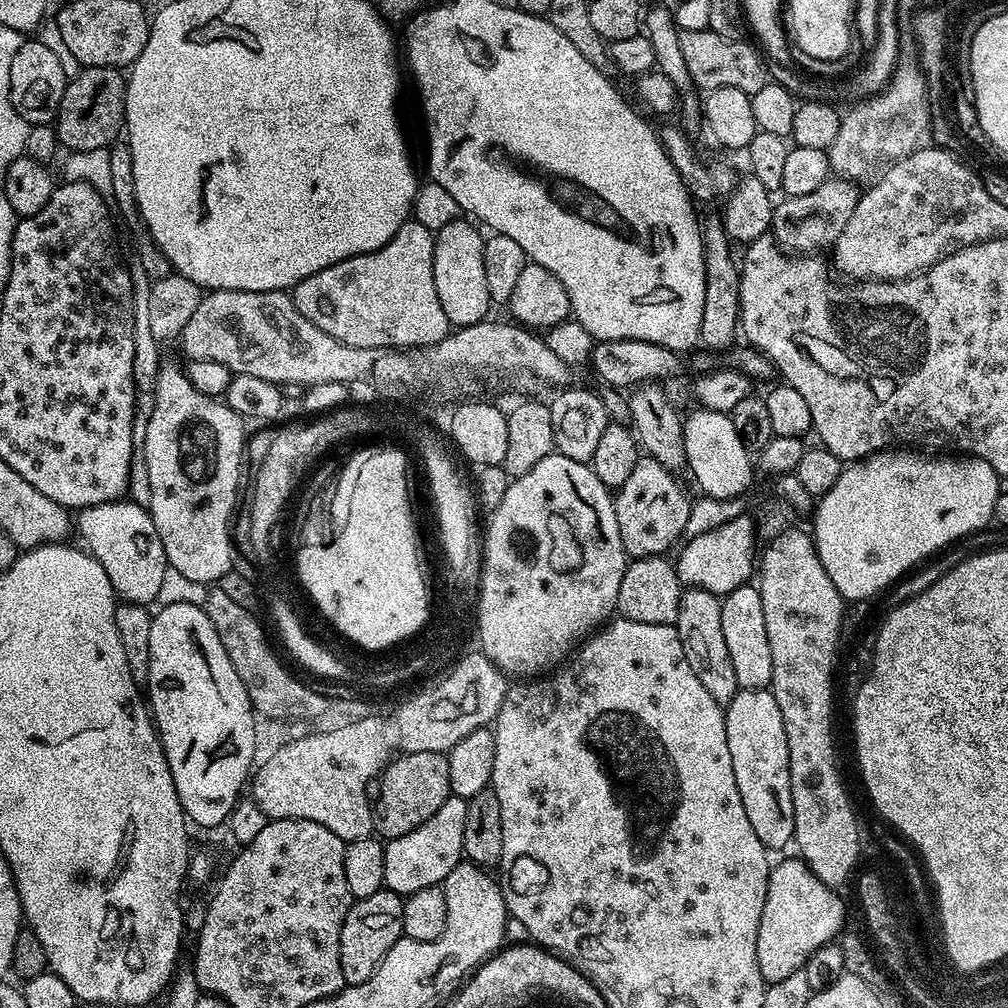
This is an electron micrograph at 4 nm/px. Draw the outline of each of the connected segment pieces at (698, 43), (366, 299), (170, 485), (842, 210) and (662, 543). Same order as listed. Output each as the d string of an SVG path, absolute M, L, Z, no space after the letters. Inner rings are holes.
M711 28L680 32L678 46L682 50L682 58L686 61L686 70L690 70L693 85L701 90L734 86L734 90L742 90L751 97L758 90L762 90L762 86L770 83L769 65L765 57L755 47L752 49L746 41L744 38L722 38L722 34L713 32Z
M410 218L382 246L373 252L358 254L338 262L334 266L326 266L326 270L318 270L318 274L310 274L296 287L290 295L299 311L314 324L336 338L346 346L383 348L389 350L411 350L420 348L427 350L439 340L445 340L450 331L446 313L442 310L442 302L438 302L438 290L434 290L434 242L436 237L426 226Z
M165 363L161 367L154 396L156 401L152 404L148 425L144 428L144 468L148 471L146 507L154 518L158 538L162 538L162 550L166 550L168 567L190 578L190 582L212 586L234 568L228 524L230 528L234 516L232 507L236 504L236 491L240 488L246 420L223 399L196 390L187 371L176 364Z
M829 178L811 194L787 197L784 203L788 204L777 203L773 207L771 235L781 249L788 254L812 254L820 250L816 248L826 247L827 249L835 245L836 239L846 230L846 222L854 213L858 197L856 188L857 185L853 181Z
M641 455L634 474L615 493L618 534L622 534L622 546L629 557L663 556L668 547L688 530L688 519L694 514L694 504L688 501L684 488L679 484L677 473L669 472L662 462L651 456Z

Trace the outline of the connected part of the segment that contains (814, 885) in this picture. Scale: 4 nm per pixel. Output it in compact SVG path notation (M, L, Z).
M800 858L771 865L756 943L758 970L765 982L773 984L790 978L790 974L803 969L814 950L833 943L841 935L845 927L844 904L839 894L835 887L824 885Z

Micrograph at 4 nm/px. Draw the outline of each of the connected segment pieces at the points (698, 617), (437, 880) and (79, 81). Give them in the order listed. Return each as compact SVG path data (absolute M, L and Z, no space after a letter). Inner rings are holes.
M701 588L681 591L680 609L674 627L682 642L686 662L690 662L690 670L694 670L698 682L706 686L710 698L714 698L721 706L727 706L740 691L740 687L738 678L734 674L734 666L730 663L730 653L726 650L726 638L722 634L720 602L721 597Z
M451 795L440 807L438 814L434 814L434 818L426 818L426 822L418 826L418 830L410 830L410 834L402 834L384 844L384 888L387 891L407 898L418 890L443 885L450 870L454 870L454 866L458 866L464 856L462 830L466 830L467 805L468 801L463 800L461 796Z
M81 67L80 73L69 79L66 90L62 94L62 106L58 110L54 127L56 139L67 151L90 151L99 148L107 149L117 139L119 132L125 131L124 107L126 106L126 76L118 68L85 68Z

